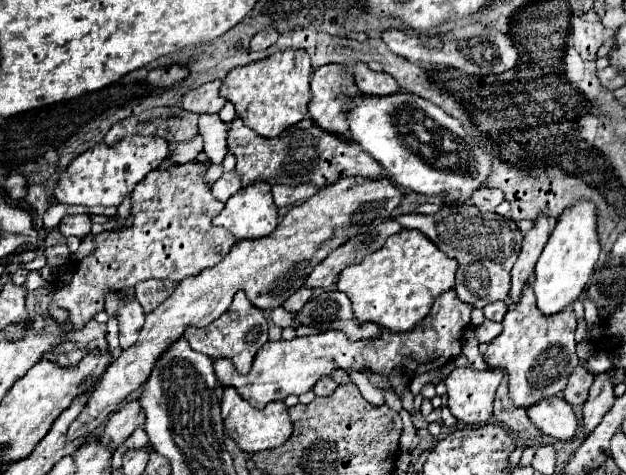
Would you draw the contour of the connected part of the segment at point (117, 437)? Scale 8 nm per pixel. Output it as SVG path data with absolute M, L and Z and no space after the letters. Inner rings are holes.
M130 400L126 402L120 410L116 410L110 420L104 426L102 432L102 442L106 446L110 446L112 450L116 450L118 446L122 446L126 442L126 438L138 428L142 426L146 420L146 414L140 406L138 400Z

